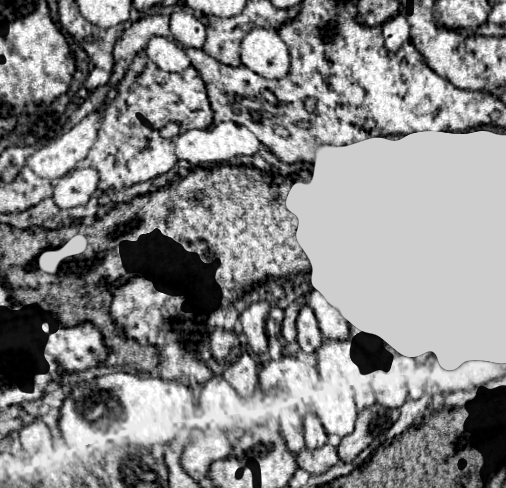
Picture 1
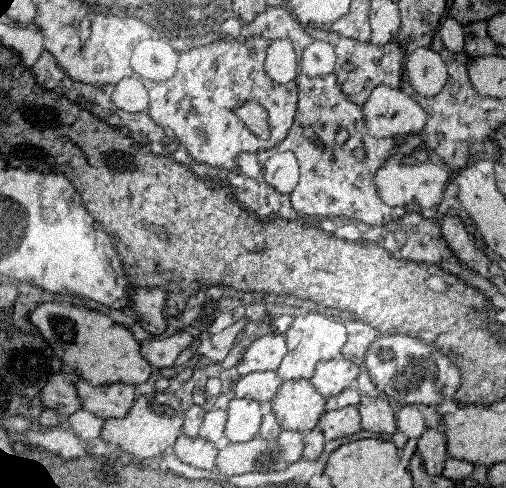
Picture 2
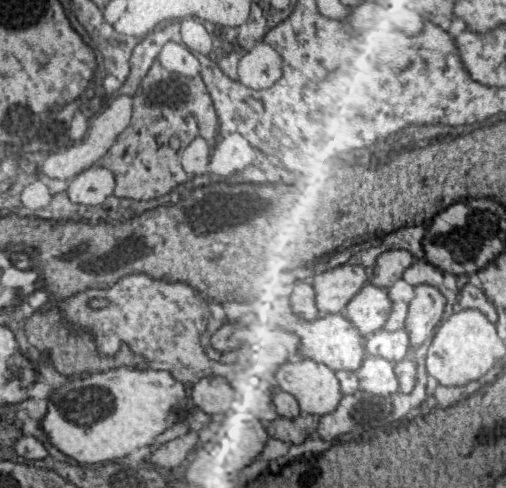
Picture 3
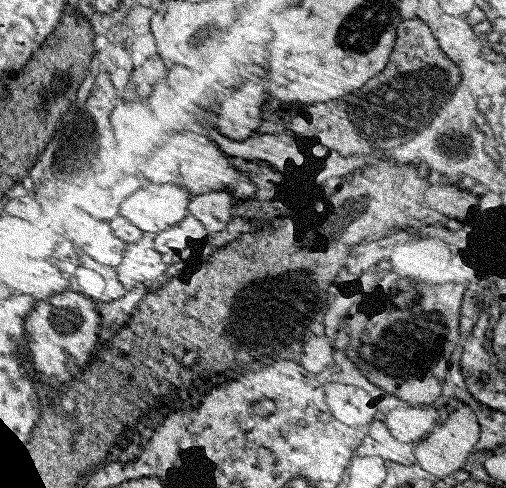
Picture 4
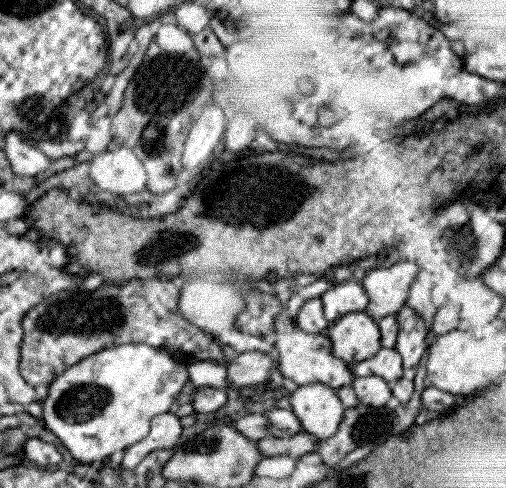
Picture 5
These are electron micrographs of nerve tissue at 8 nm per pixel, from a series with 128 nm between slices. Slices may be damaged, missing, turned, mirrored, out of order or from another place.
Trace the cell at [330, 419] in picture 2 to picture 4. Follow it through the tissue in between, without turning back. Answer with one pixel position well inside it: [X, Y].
[100, 204]

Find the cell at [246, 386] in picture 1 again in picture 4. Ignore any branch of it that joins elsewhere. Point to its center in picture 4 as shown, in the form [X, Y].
[418, 77]

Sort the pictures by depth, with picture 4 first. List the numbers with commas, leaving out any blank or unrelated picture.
4, 5, 3, 1, 2

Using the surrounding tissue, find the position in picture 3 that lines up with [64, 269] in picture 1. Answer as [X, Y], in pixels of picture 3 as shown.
[71, 269]

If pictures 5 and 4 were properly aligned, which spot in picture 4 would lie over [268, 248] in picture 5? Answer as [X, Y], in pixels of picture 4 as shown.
[261, 249]

